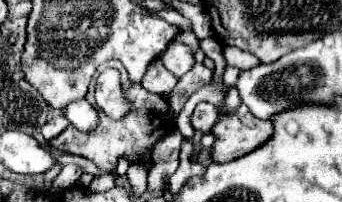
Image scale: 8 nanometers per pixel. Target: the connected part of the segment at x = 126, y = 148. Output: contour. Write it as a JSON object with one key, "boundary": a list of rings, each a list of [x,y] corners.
{"boundary":[[[110,60],[97,68],[96,73],[91,79],[88,94],[86,94],[86,100],[88,100],[92,106],[96,107],[99,112],[98,120],[100,120],[100,124],[96,126],[96,130],[92,130],[92,132],[80,132],[78,128],[68,126],[60,136],[52,138],[48,144],[50,144],[50,148],[56,148],[56,150],[62,150],[62,152],[68,152],[68,154],[76,154],[76,156],[88,158],[88,160],[92,160],[92,162],[94,162],[100,170],[104,170],[104,172],[114,172],[114,170],[116,170],[116,162],[118,162],[118,158],[122,158],[122,156],[126,156],[130,162],[134,162],[134,160],[136,160],[138,156],[142,156],[142,154],[144,154],[146,160],[148,160],[146,168],[152,168],[152,150],[154,150],[156,142],[160,142],[164,136],[168,136],[170,132],[174,132],[172,116],[164,116],[164,120],[154,120],[156,112],[154,112],[152,108],[138,106],[138,108],[134,108],[134,110],[132,110],[126,118],[122,118],[122,120],[112,120],[112,118],[108,118],[108,116],[97,107],[94,99],[94,83],[96,83],[97,77],[105,68],[116,68],[116,70],[120,70],[122,84],[124,84],[124,78],[128,76],[126,68],[124,68],[122,62],[118,62],[118,60]]]}

